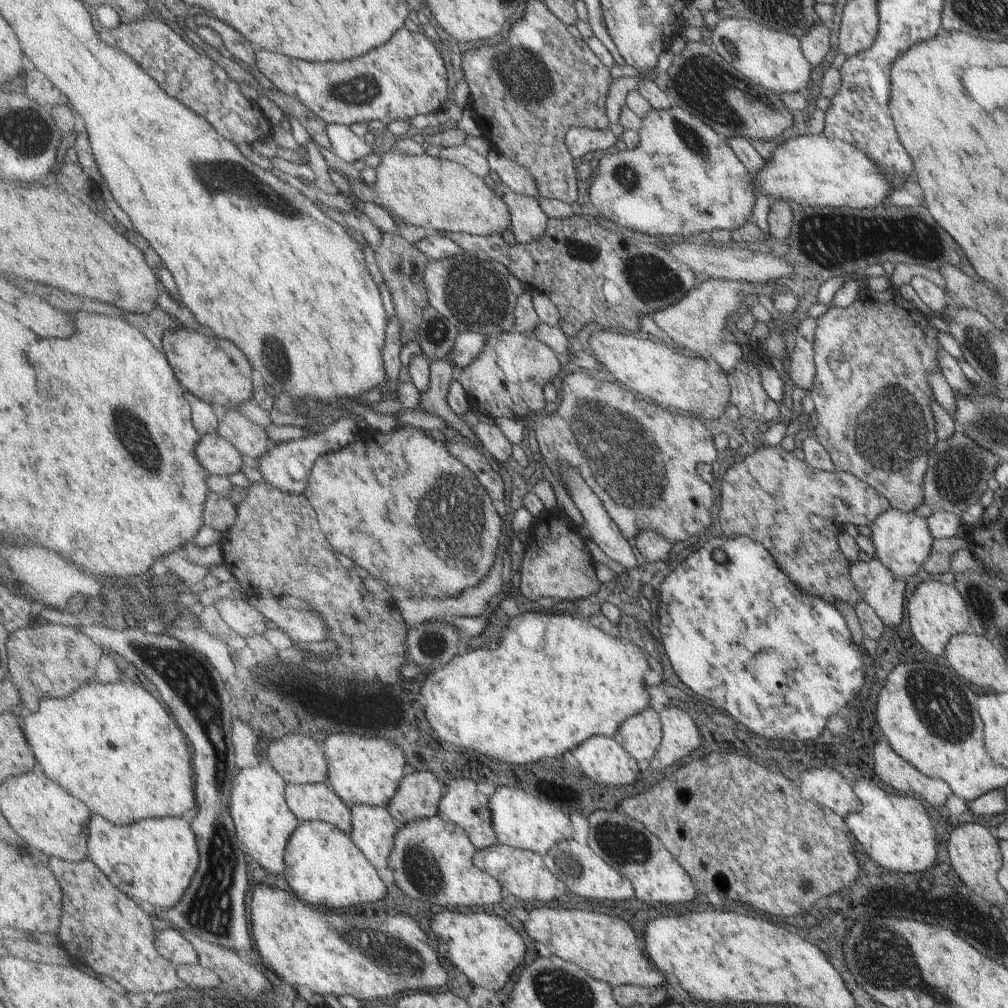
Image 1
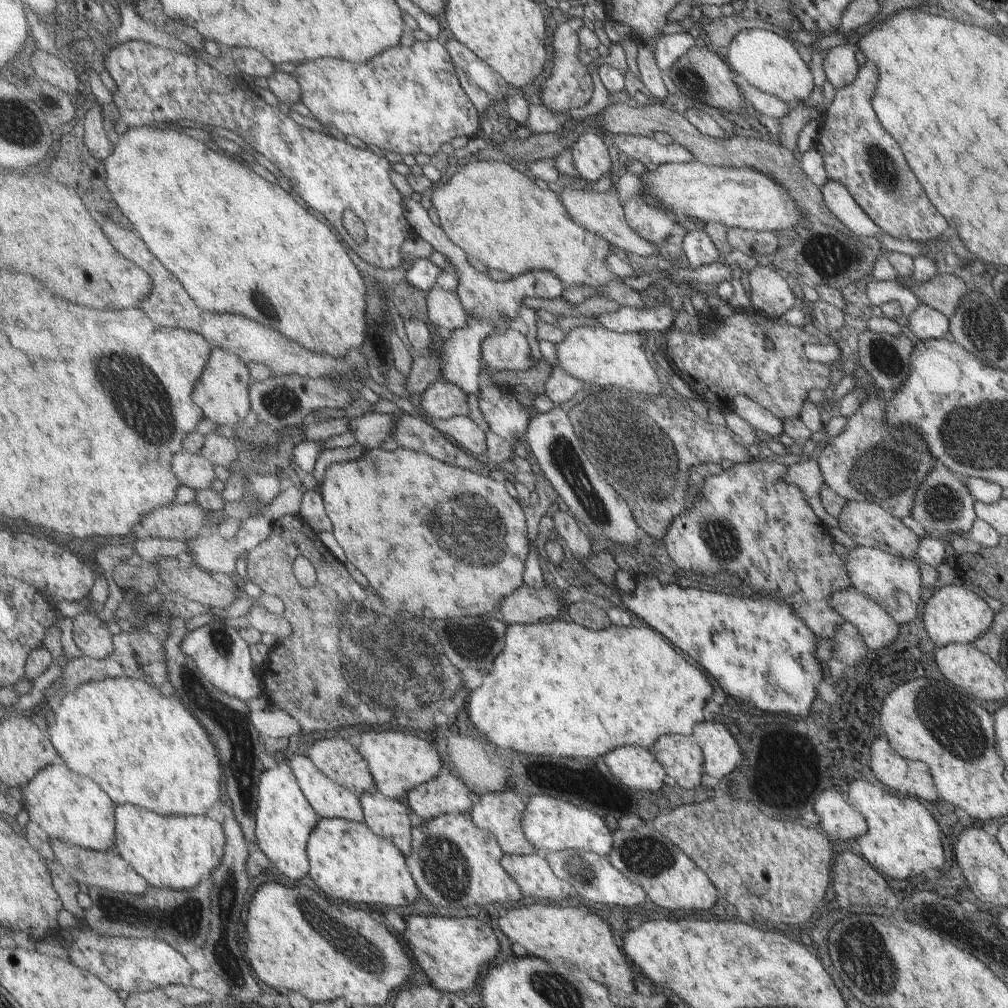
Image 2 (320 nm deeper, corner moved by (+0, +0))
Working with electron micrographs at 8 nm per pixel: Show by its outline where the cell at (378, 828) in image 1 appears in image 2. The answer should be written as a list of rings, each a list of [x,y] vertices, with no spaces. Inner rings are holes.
[[[379,790],[363,794],[361,804],[365,804],[364,820],[369,826],[377,834],[391,839],[407,858],[413,852],[413,824],[407,806]]]

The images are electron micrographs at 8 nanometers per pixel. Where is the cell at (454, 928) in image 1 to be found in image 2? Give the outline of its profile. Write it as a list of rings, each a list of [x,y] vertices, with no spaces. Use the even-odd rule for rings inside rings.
[[[451,914],[441,916],[413,916],[407,924],[407,932],[402,938],[409,943],[413,956],[420,968],[427,975],[428,981],[436,984],[441,992],[465,994],[477,984],[479,974],[486,972],[485,967],[491,964],[501,950],[499,936],[491,926],[479,918],[449,918]]]

